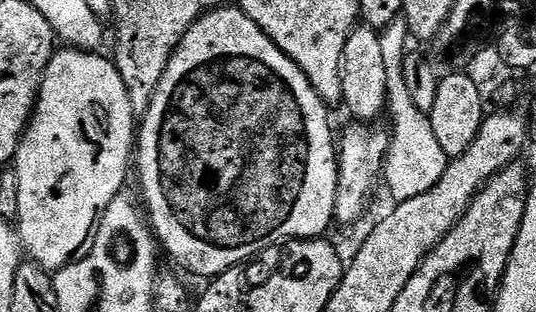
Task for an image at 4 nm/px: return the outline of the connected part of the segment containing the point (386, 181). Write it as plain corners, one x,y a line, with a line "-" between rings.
403,17
395,19
390,25
386,25
386,29
380,32
380,40
382,41
382,57
386,64
386,89
388,90
387,114
392,114
392,127
390,126
390,138
388,140
388,156
384,159
384,170
382,172
383,186
388,186
388,191
393,195
396,203
402,201
410,201
410,197
418,197
422,193
426,193
426,189
434,189
434,185
438,185
438,181
442,177
442,173
446,173
449,165
449,157
446,153
442,153
442,145
438,145
438,137
434,137
434,129
430,115
422,112
414,106
412,98
406,90
406,80
403,77
403,61
404,56
410,51
410,32
408,23

